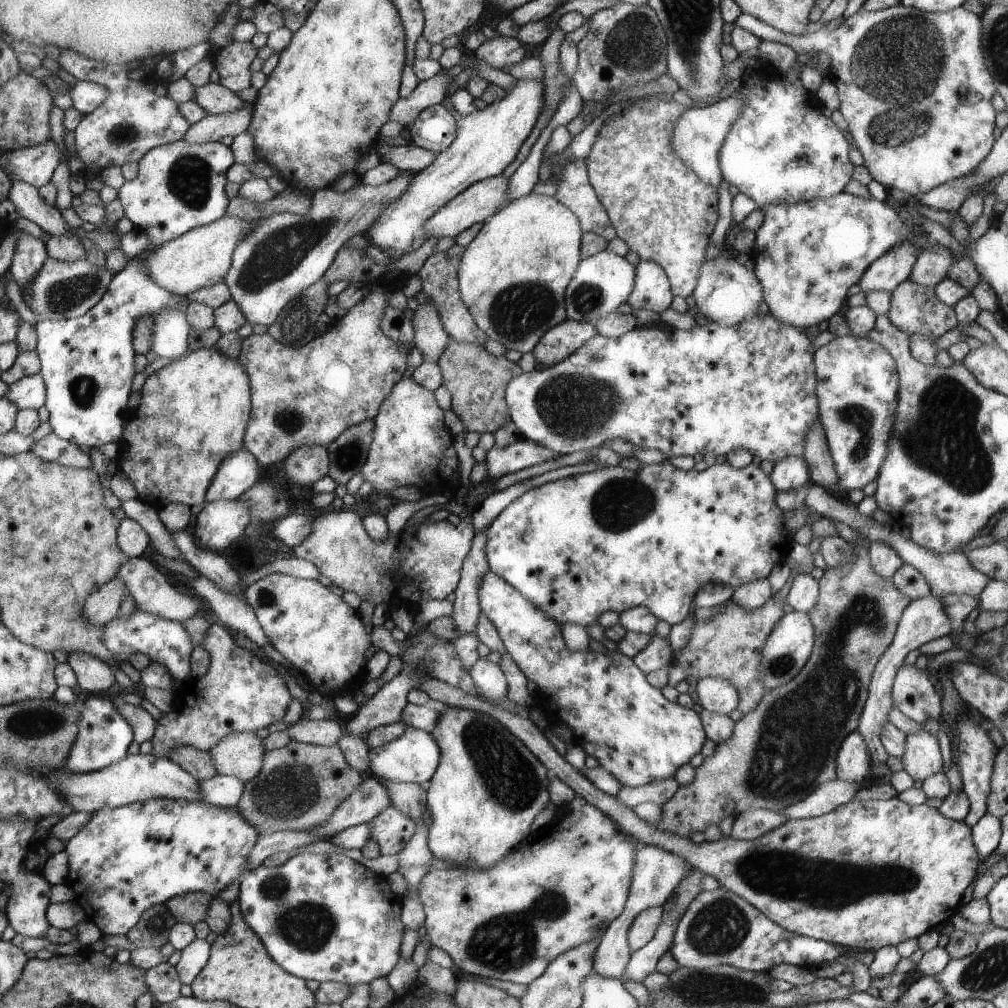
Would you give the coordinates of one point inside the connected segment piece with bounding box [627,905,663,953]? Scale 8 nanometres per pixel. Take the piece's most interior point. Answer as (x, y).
(643, 927)

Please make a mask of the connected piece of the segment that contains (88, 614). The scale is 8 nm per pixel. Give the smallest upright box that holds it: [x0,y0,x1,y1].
[83,577,125,626]

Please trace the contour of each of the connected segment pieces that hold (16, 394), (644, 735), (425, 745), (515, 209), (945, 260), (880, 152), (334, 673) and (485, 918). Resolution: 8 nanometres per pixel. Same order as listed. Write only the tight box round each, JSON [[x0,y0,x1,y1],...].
[[7,374,47,411],[477,570,707,787],[367,727,441,785],[457,193,582,355],[907,245,954,288],[732,5,996,197],[242,573,367,700],[419,795,637,986]]

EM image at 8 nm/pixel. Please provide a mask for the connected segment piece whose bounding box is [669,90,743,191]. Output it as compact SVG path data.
M735 90L729 94L727 98L720 99L707 107L696 107L695 109L686 109L675 122L673 130L671 130L671 142L673 152L677 158L681 158L685 162L685 166L700 177L703 184L711 186L713 190L719 190L721 185L721 176L719 164L717 164L717 154L721 148L721 142L727 136L727 130L731 128L731 124L735 122L735 118L741 114L743 108L743 100L739 96L739 90Z

